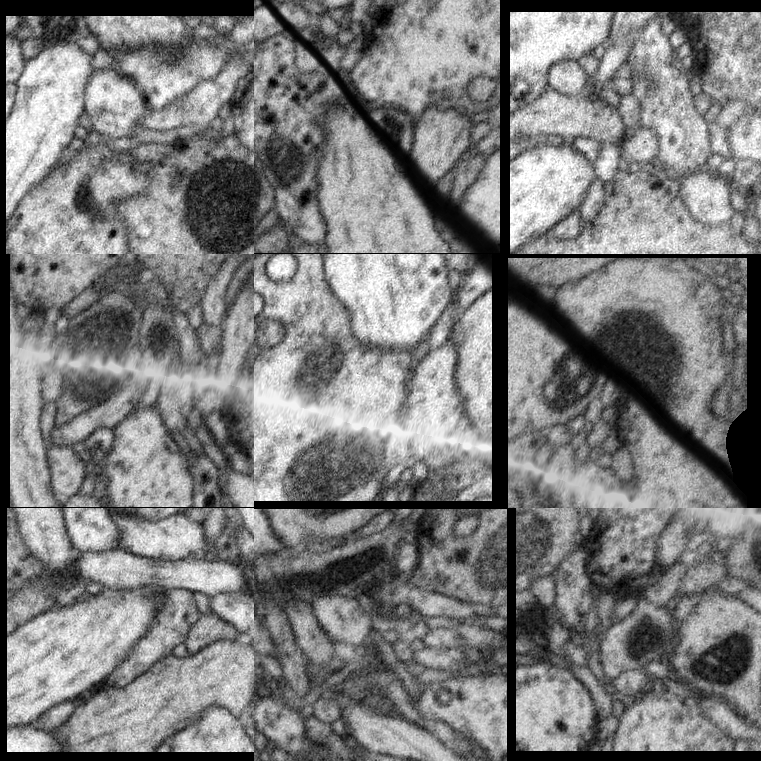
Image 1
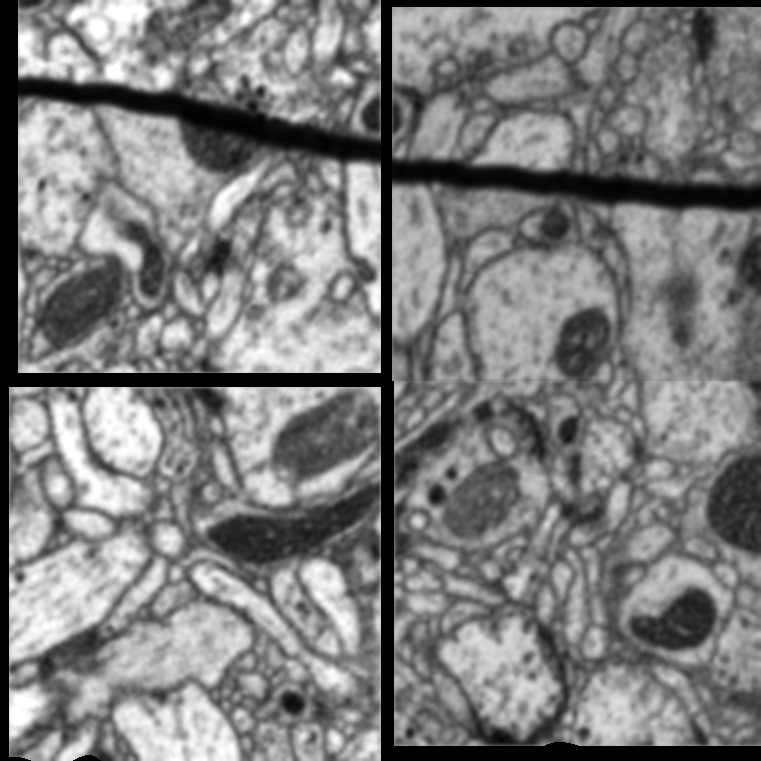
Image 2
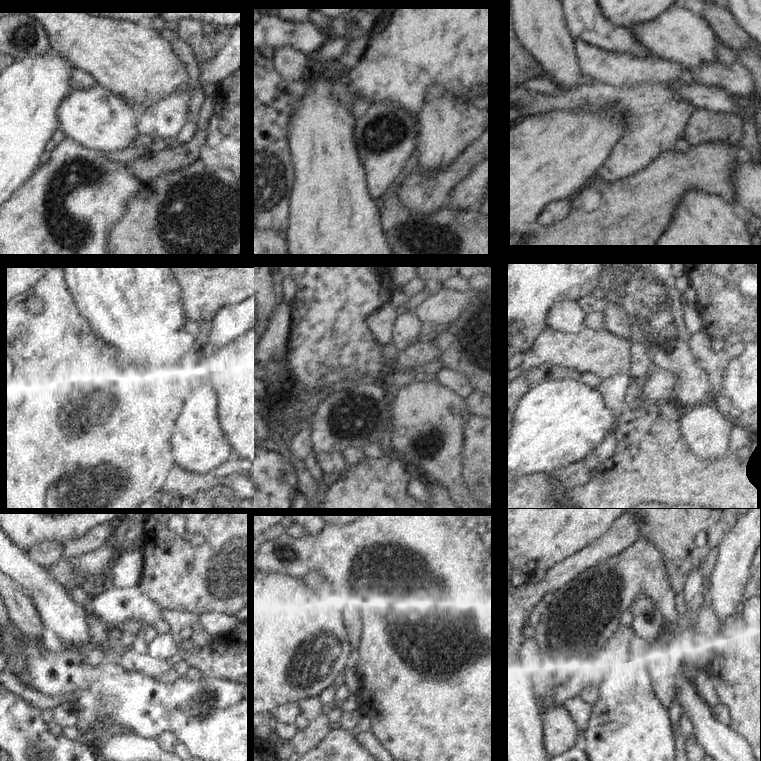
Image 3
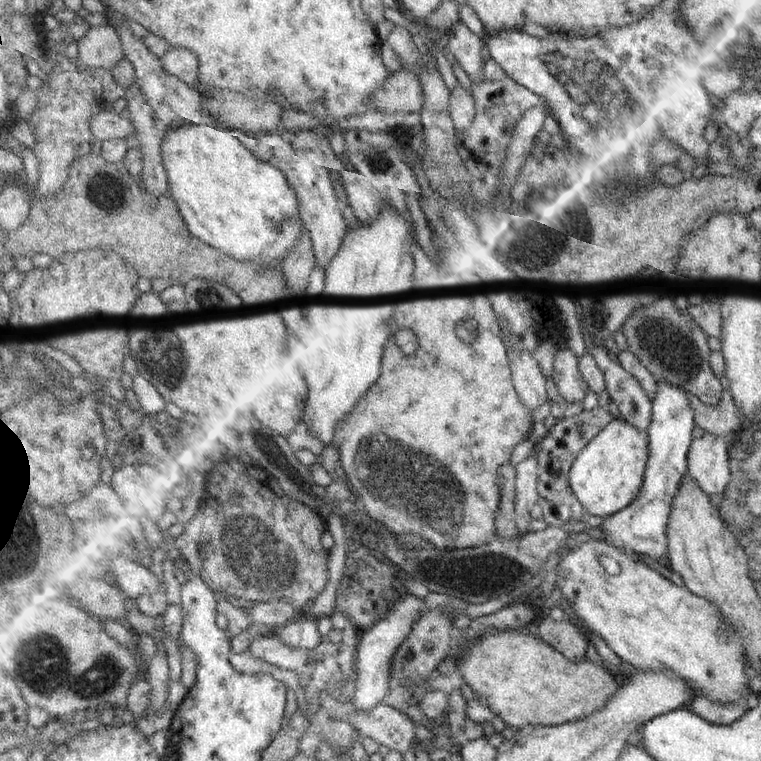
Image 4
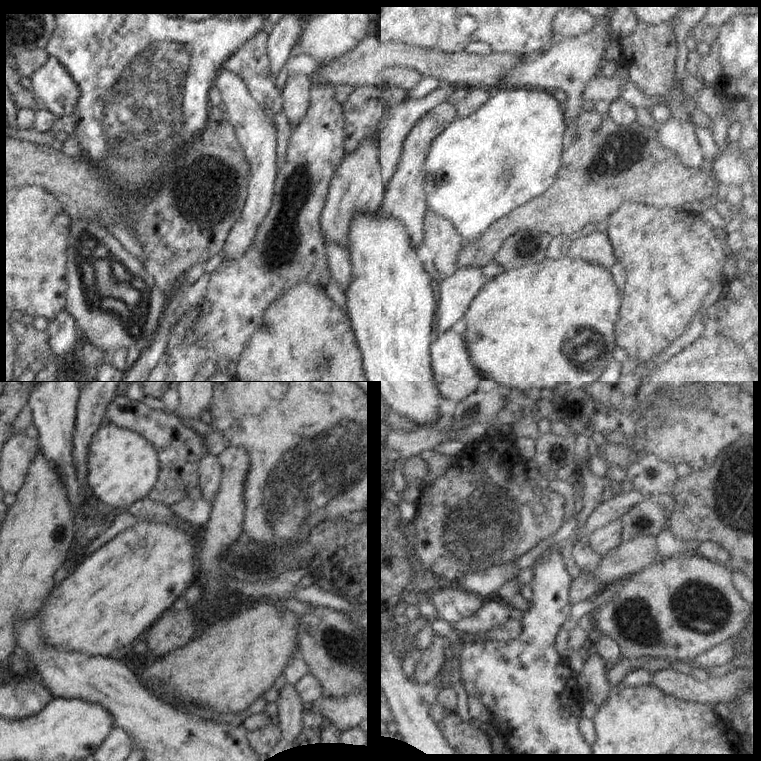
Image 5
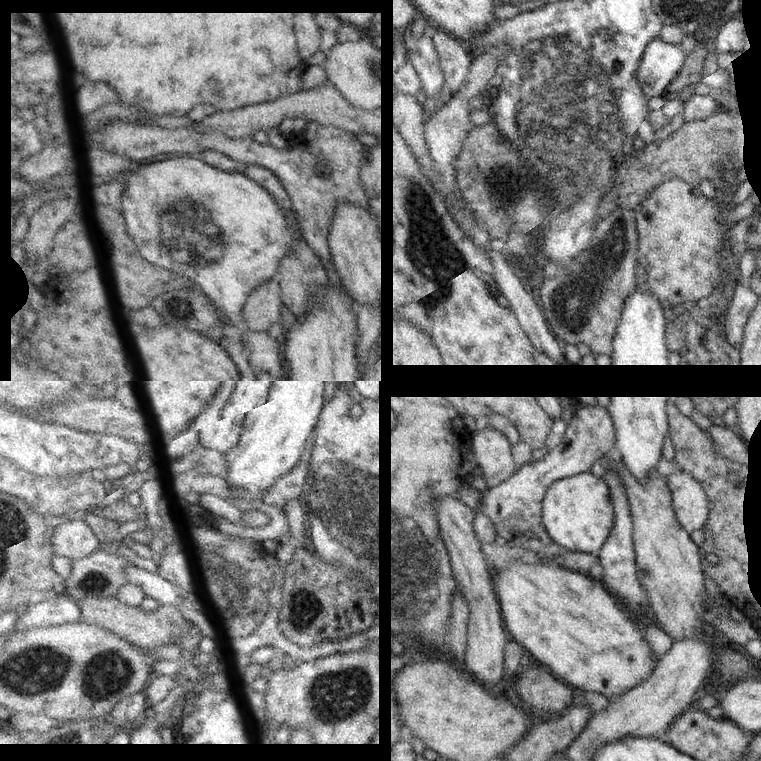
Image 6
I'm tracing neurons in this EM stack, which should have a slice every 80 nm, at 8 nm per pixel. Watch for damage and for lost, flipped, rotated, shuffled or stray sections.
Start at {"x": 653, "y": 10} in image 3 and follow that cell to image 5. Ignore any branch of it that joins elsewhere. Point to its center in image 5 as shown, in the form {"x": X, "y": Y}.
{"x": 122, "y": 467}

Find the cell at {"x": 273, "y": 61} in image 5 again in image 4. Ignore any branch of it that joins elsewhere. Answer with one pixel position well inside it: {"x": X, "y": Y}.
{"x": 465, "y": 46}

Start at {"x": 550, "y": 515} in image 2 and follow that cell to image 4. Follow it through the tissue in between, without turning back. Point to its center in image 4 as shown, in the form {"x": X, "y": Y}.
{"x": 216, "y": 738}

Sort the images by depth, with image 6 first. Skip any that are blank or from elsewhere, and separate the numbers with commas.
6, 5, 4, 2, 1, 3

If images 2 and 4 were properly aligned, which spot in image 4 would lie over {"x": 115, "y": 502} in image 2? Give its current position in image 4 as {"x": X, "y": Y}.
{"x": 618, "y": 543}

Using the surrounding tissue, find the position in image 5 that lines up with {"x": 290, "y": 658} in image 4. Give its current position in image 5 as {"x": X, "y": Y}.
{"x": 455, "y": 625}

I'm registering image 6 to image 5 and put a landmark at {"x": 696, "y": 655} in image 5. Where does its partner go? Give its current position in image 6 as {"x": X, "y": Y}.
{"x": 38, "y": 722}

